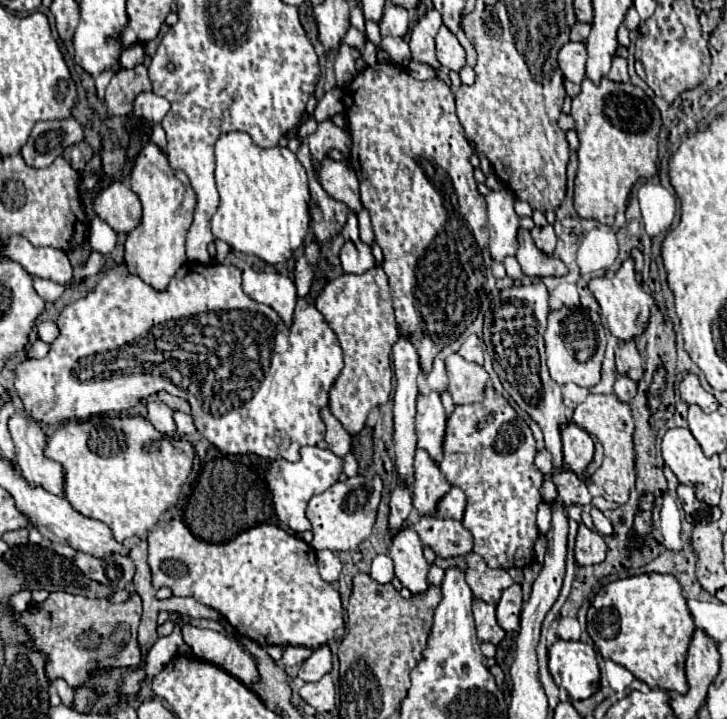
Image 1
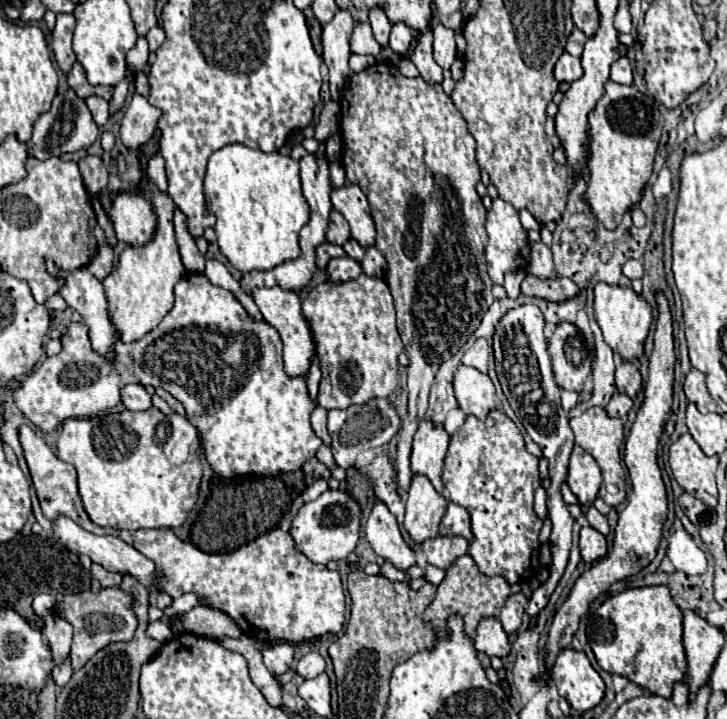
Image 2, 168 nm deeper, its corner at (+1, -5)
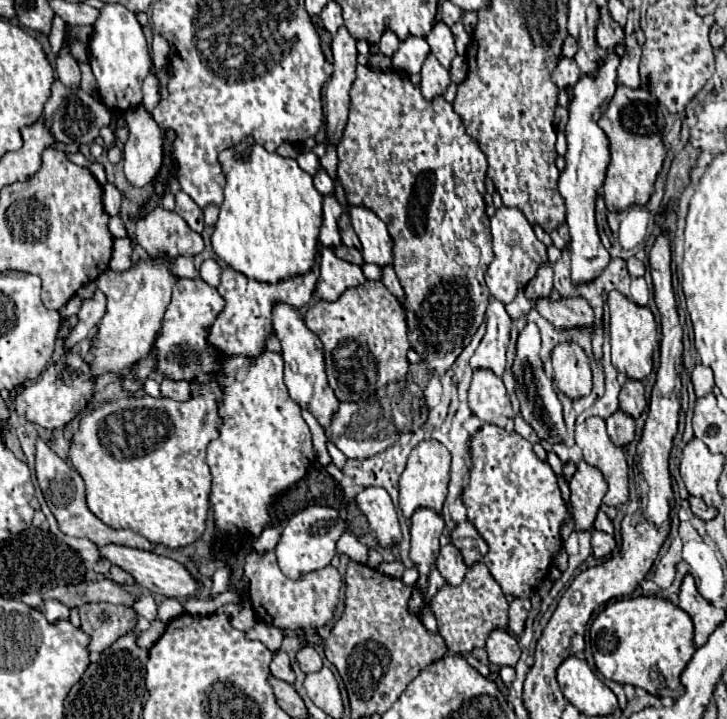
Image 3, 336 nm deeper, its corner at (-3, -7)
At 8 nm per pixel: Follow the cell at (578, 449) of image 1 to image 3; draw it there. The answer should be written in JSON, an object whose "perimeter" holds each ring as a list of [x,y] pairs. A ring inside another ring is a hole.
{"perimeter":[[[585,461],[577,463],[577,473],[571,479],[571,505],[575,531],[587,531],[593,527],[601,499],[607,493],[607,483],[595,467]]]}

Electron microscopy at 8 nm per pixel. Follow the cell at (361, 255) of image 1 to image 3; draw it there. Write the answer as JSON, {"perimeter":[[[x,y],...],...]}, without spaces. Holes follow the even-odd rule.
{"perimeter":[[[323,247],[321,249],[321,265],[319,265],[319,279],[315,293],[323,301],[335,301],[347,287],[357,287],[359,283],[365,283],[365,275],[359,265],[347,263],[339,259],[333,249]]]}

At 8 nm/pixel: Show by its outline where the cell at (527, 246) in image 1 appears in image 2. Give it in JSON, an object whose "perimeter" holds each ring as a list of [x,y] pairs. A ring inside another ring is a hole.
{"perimeter":[[[527,273],[521,283],[521,293],[531,295],[531,297],[543,297],[547,301],[565,301],[565,299],[577,295],[577,291],[579,291],[579,287],[567,277],[539,279],[539,277]]]}

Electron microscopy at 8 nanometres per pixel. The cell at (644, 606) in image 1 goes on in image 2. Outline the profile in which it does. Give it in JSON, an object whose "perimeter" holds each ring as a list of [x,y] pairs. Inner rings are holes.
{"perimeter":[[[667,585],[621,591],[605,599],[587,625],[587,639],[601,669],[623,675],[661,697],[671,697],[673,685],[685,679],[687,661],[681,635],[683,613]]]}

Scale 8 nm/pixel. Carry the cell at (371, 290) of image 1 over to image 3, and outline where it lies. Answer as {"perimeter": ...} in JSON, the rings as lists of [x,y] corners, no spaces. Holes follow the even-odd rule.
{"perimeter":[[[365,281],[363,285],[351,287],[333,303],[327,303],[327,301],[315,303],[307,311],[305,323],[323,343],[327,379],[329,379],[329,385],[335,391],[339,401],[361,401],[361,399],[367,399],[371,393],[375,393],[381,387],[379,385],[381,383],[381,371],[379,371],[381,367],[389,367],[389,373],[383,373],[383,377],[389,377],[389,383],[403,379],[409,371],[407,351],[409,351],[411,343],[407,339],[405,311],[381,281]]]}

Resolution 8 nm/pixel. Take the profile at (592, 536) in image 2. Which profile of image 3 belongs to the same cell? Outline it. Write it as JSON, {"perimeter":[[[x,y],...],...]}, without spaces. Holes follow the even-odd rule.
{"perimeter":[[[593,531],[593,539],[591,539],[591,547],[593,547],[593,555],[597,559],[611,555],[611,551],[615,549],[615,537],[603,531]]]}

